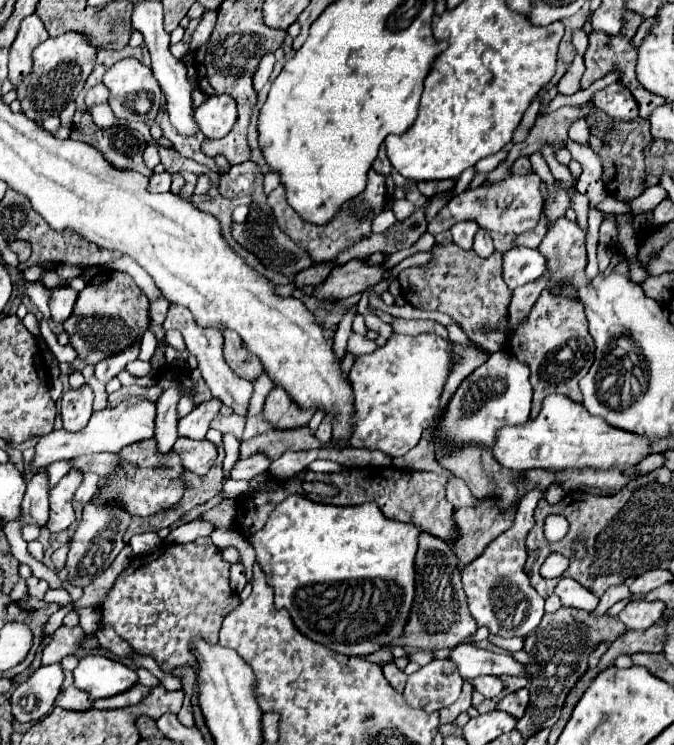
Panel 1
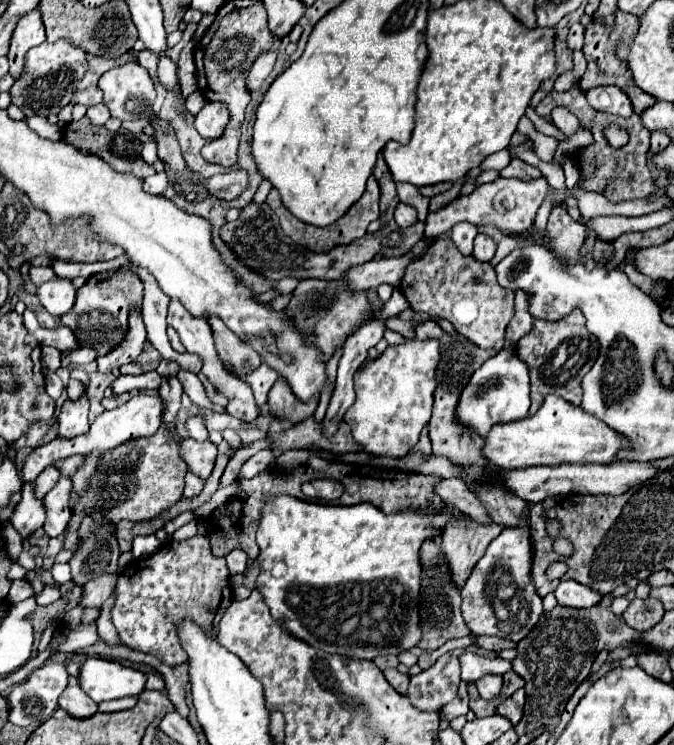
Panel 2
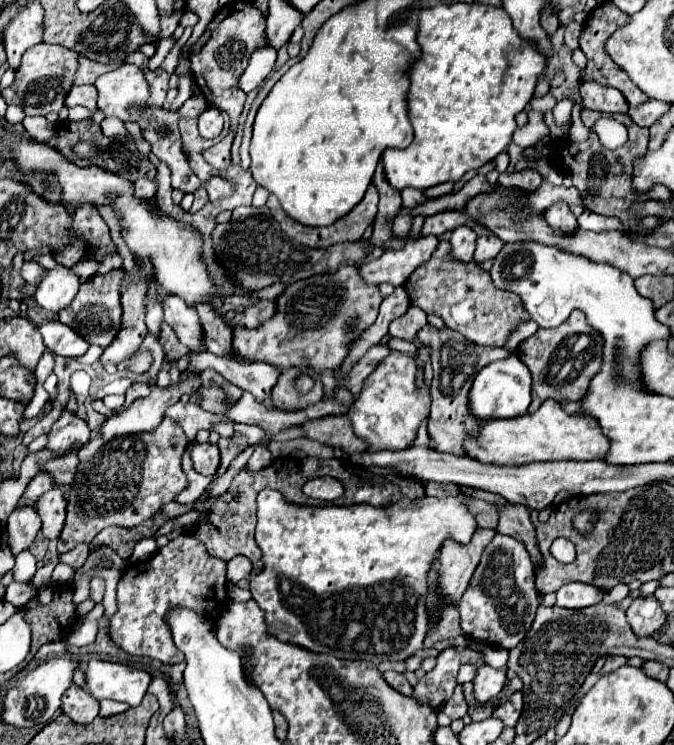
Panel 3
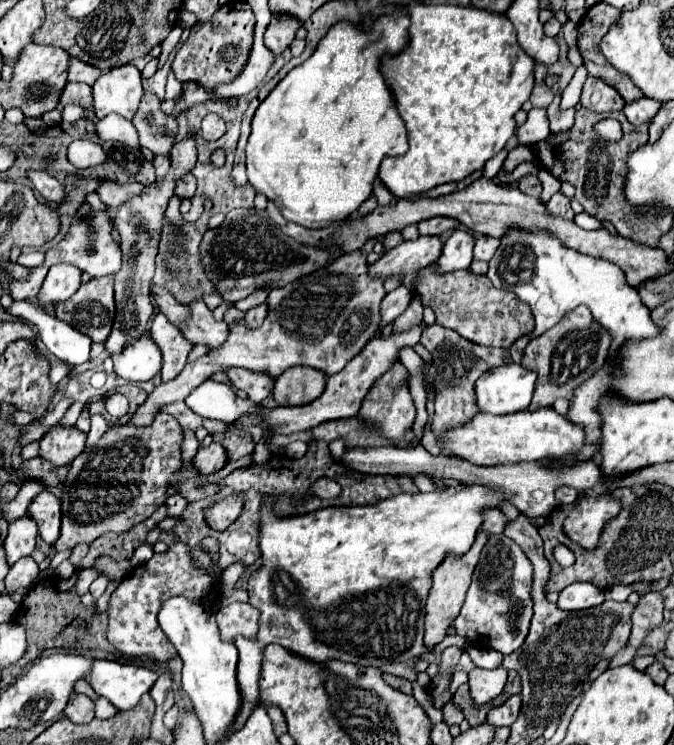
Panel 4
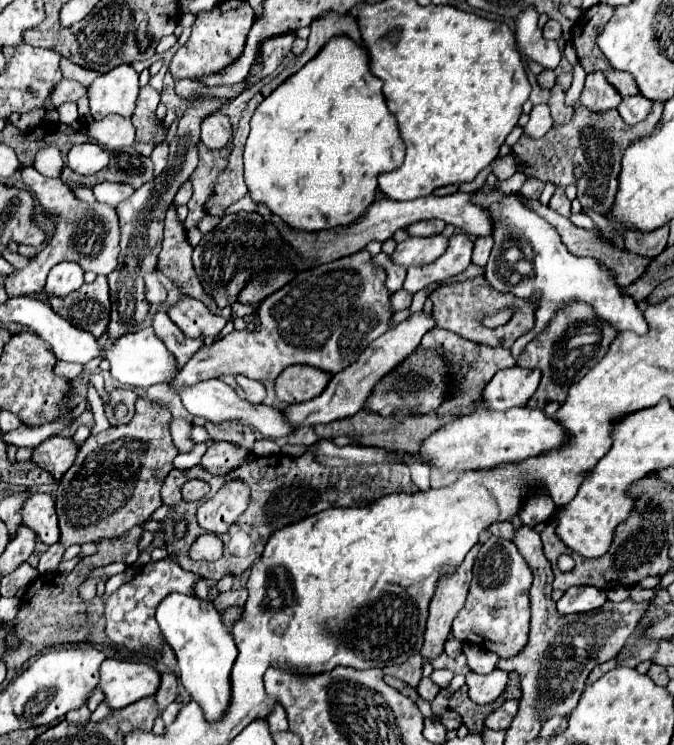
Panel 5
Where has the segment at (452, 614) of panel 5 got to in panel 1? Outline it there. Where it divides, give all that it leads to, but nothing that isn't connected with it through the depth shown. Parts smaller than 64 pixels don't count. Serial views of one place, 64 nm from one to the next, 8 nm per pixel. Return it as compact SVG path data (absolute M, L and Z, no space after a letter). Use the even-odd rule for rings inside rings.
M484 500L476 508L458 508L454 512L456 538L448 542L458 558L458 566L464 568L476 560L494 538L512 526L512 518L514 516L496 516L492 500Z

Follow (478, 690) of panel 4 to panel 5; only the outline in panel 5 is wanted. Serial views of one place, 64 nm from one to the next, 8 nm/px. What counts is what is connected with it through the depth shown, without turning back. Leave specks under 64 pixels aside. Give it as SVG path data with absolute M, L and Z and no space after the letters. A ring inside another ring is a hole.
M492 670L490 674L466 674L466 684L468 684L468 696L476 704L490 704L494 702L506 688L508 682L508 672L504 670Z

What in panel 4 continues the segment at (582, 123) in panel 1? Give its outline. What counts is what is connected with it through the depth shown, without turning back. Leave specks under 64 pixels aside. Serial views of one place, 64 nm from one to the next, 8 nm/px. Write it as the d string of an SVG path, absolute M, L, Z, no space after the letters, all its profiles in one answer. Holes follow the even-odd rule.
M578 66L574 78L572 78L570 84L566 86L566 90L562 92L562 104L560 104L562 110L574 108L574 106L580 102L580 92L582 92L582 86L584 86L586 76L588 76L588 74L586 74L586 68L584 68L584 66Z

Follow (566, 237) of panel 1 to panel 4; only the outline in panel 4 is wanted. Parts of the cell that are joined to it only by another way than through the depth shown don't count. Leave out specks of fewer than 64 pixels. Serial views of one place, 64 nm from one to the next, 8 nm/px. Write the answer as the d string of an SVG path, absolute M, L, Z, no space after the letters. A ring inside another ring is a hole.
M560 192L550 198L550 202L546 204L546 208L548 208L548 212L552 212L554 216L564 216L566 220L572 220L572 218L574 218L574 212L572 212L572 208L570 208L570 198L566 198L566 196L560 194Z

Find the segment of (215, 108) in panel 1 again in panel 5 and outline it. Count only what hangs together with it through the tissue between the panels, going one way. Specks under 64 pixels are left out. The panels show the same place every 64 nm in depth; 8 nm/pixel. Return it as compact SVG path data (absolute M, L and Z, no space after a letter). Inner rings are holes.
M216 112L202 122L202 142L210 150L224 148L232 138L232 124L230 118L222 112Z

